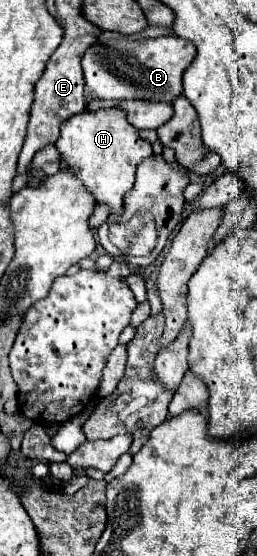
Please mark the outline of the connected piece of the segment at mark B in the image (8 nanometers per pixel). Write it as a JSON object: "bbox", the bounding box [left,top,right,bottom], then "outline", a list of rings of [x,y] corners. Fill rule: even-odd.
{"bbox":[82,35,196,103],"outline":[[[176,35],[158,39],[110,39],[108,43],[96,43],[82,59],[86,77],[86,97],[90,99],[148,99],[172,103],[182,95],[182,75],[194,61],[196,47]]]}

